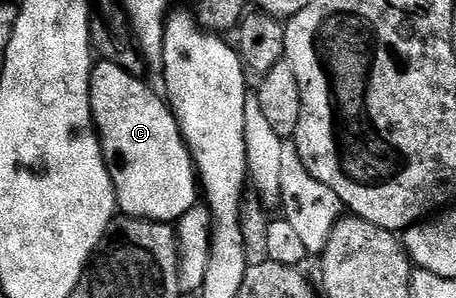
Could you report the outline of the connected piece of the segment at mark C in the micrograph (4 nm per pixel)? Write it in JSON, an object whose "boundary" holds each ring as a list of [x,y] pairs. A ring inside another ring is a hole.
{"boundary":[[[98,60],[93,67],[93,78],[91,79],[91,107],[93,108],[93,123],[101,138],[101,154],[105,156],[105,166],[109,168],[109,174],[113,180],[113,188],[117,191],[117,207],[125,217],[141,217],[145,221],[164,221],[166,223],[176,223],[180,221],[184,213],[192,205],[199,201],[199,178],[193,163],[193,157],[185,145],[185,138],[181,136],[181,128],[173,118],[173,111],[168,104],[158,94],[154,93],[148,84],[141,82],[142,78],[136,73],[129,73],[116,60]]]}

